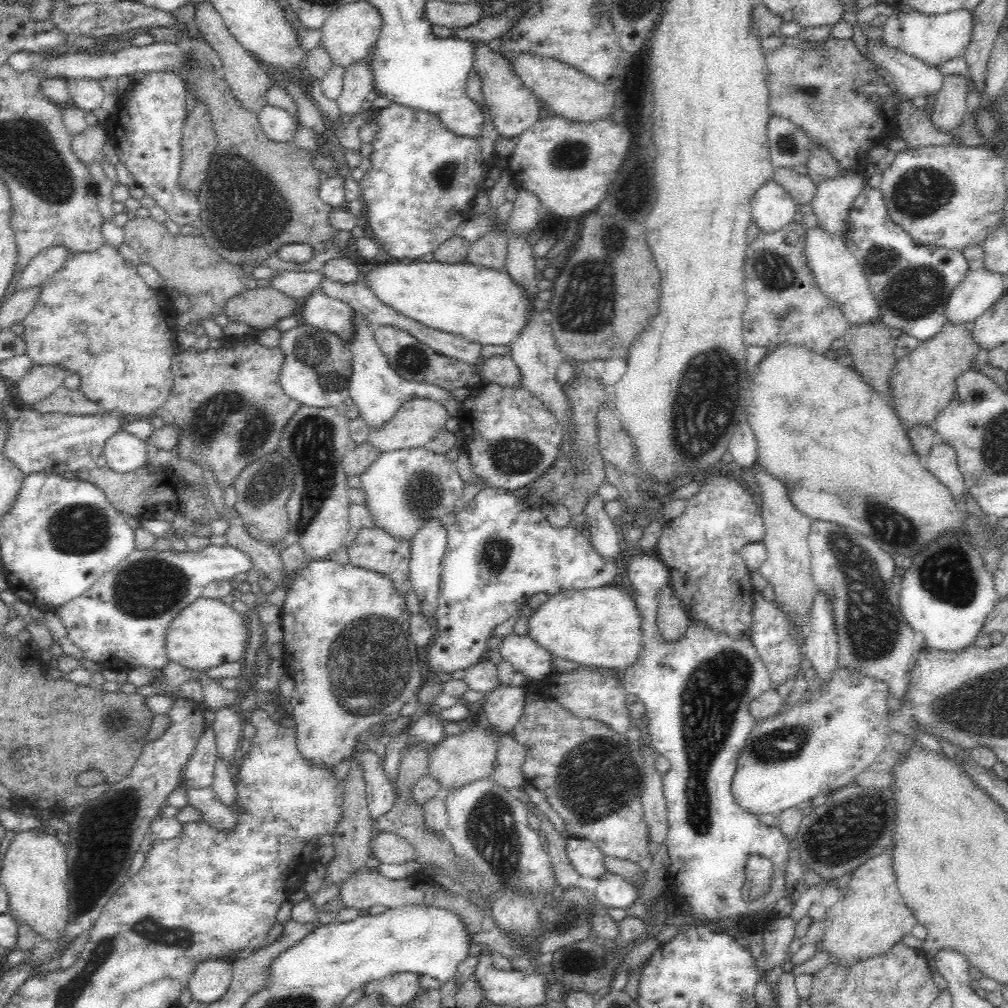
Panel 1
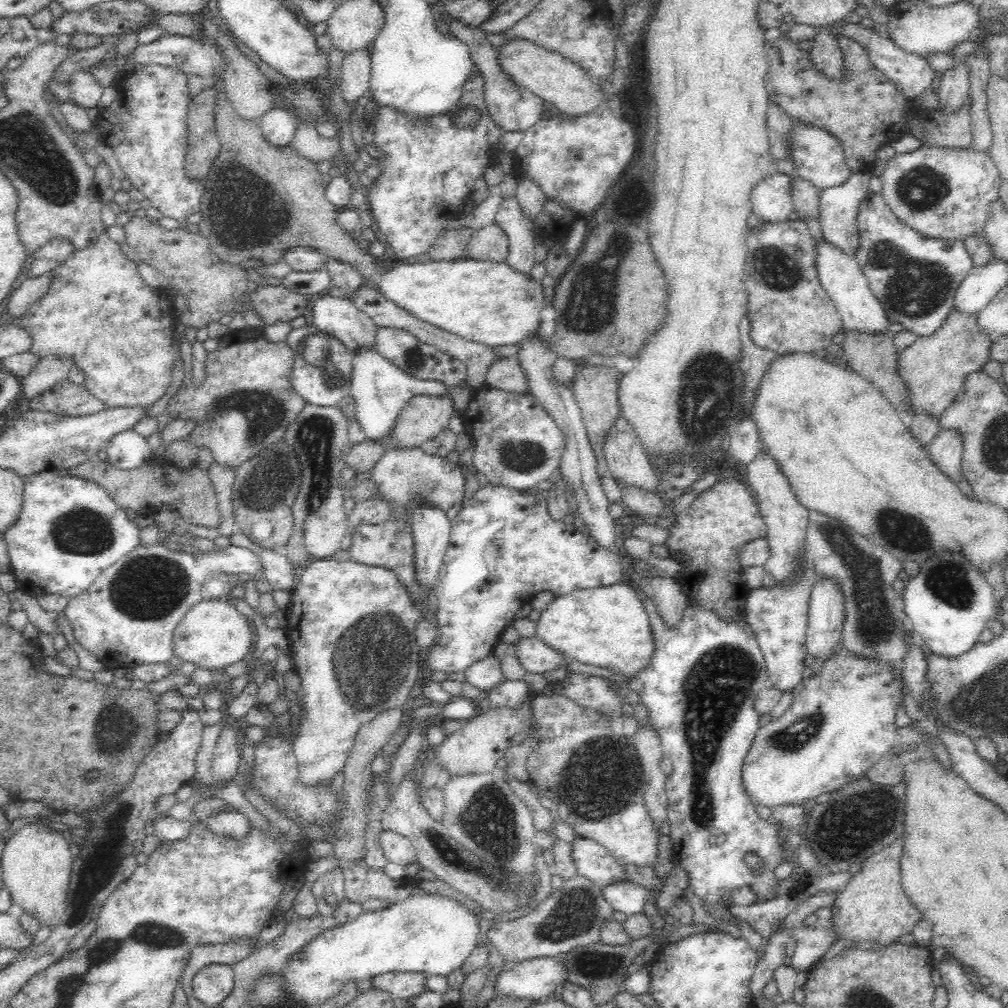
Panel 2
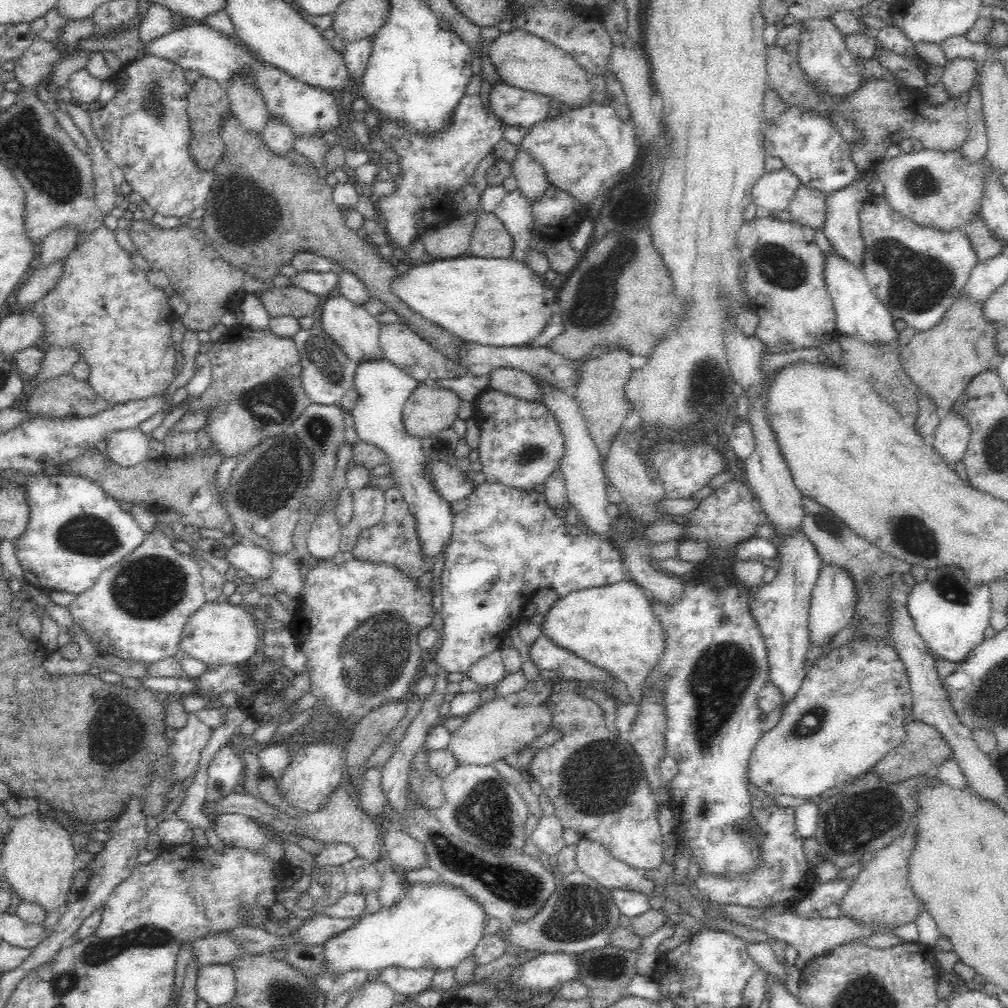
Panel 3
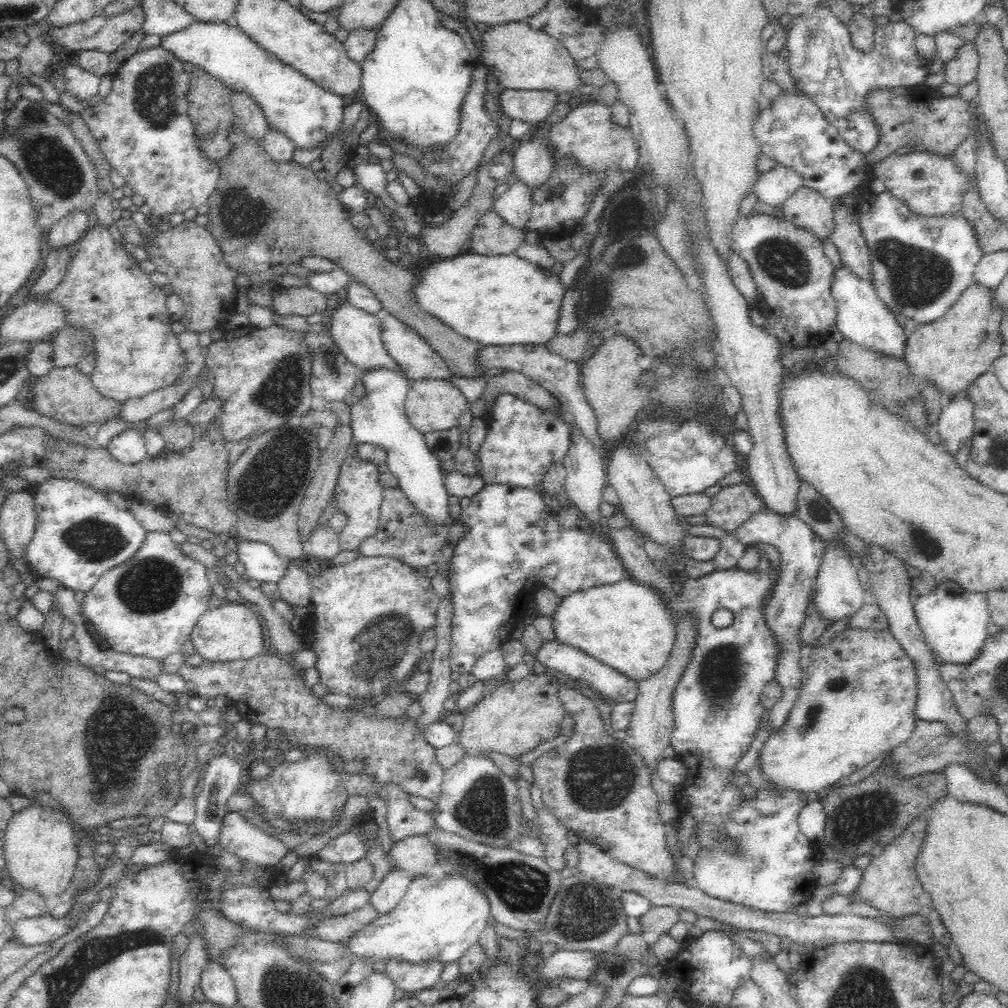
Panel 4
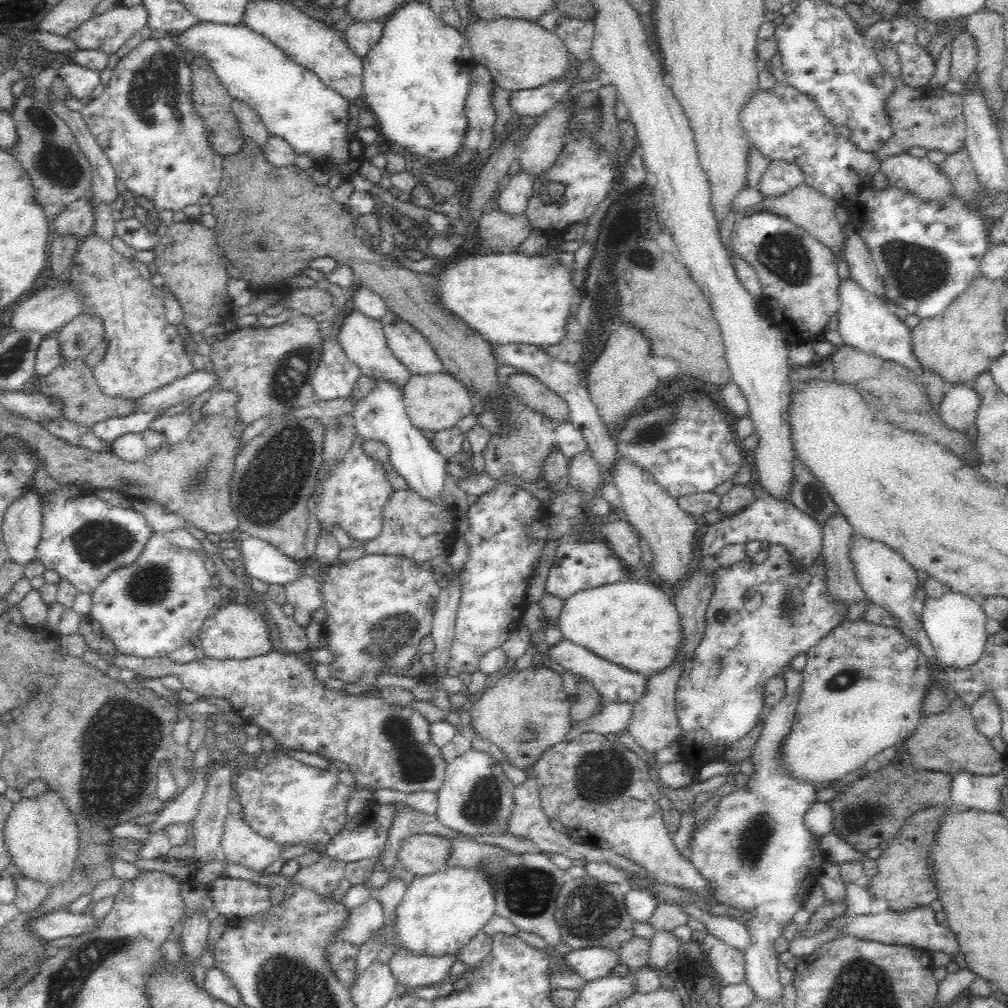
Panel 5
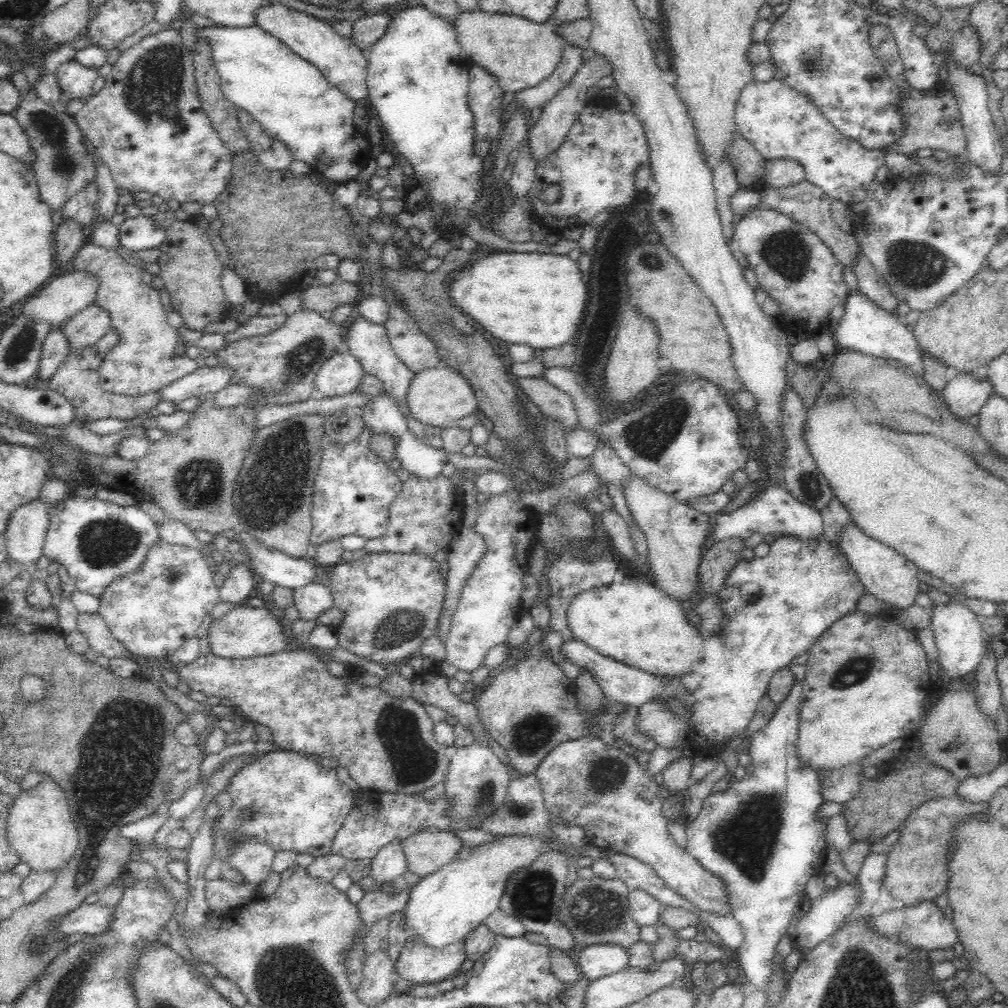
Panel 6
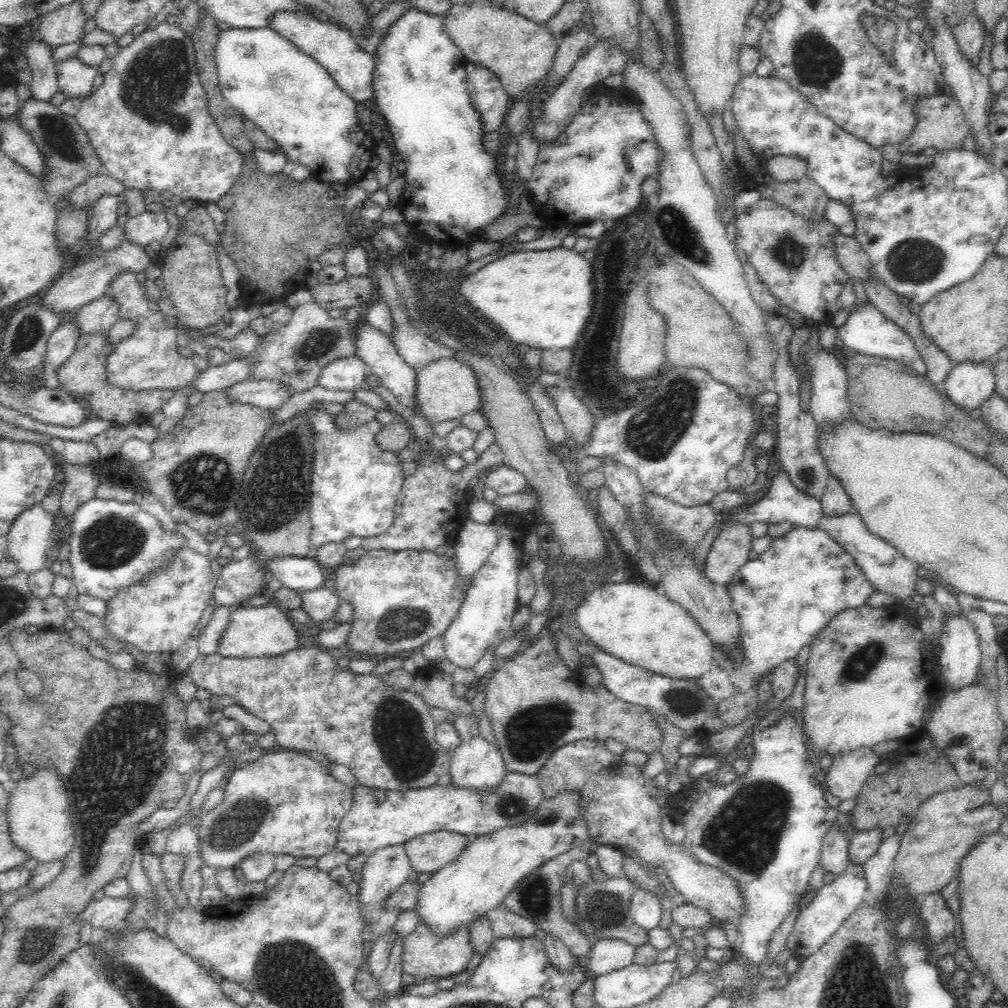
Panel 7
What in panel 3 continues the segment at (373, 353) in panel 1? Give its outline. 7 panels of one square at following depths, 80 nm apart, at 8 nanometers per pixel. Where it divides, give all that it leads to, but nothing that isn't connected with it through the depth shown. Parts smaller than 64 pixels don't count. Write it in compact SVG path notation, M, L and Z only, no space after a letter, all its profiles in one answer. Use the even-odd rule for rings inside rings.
M368 358L364 362L358 362L356 366L353 389L357 392L357 406L351 413L356 432L359 434L358 440L376 445L387 454L392 472L396 477L396 486L402 492L403 500L409 505L410 514L414 518L415 532L422 547L422 555L426 561L432 561L432 564L435 564L444 554L444 546L448 544L452 533L453 514L449 503L445 502L431 486L431 480L427 474L429 459L422 450L422 440L404 431L403 422L400 421L403 408L418 385L440 386L454 390L461 400L473 402L478 398L478 394L482 394L488 388L488 382L490 382L490 375L476 377L470 374L455 379L420 381L384 358Z

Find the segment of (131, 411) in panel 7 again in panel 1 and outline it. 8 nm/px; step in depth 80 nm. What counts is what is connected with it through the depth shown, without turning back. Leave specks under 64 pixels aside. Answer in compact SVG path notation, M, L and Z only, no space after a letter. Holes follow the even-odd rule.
M64 385L59 386L52 394L34 404L32 408L39 413L60 413L80 415L96 415L101 412L100 405L86 399L80 389L68 389Z

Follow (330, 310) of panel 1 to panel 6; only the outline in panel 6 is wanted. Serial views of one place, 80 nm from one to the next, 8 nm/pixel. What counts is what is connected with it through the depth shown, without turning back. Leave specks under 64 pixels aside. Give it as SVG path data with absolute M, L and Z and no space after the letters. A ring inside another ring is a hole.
M363 316L355 318L348 327L347 335L344 337L346 348L352 356L358 359L360 365L363 366L364 373L375 376L376 381L381 380L385 392L393 396L399 402L403 402L407 397L408 386L414 373L396 356L396 353L390 346L390 341L384 328L384 325L366 320Z

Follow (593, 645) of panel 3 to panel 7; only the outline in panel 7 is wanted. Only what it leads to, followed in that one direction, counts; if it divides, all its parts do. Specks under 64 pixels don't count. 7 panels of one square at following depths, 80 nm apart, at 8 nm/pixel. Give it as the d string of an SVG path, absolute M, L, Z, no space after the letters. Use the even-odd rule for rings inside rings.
M646 580L644 582L610 582L590 591L574 612L575 626L587 636L590 644L594 644L602 652L647 671L674 679L691 680L707 673L712 665L712 639L680 604L664 594L660 596L655 584Z

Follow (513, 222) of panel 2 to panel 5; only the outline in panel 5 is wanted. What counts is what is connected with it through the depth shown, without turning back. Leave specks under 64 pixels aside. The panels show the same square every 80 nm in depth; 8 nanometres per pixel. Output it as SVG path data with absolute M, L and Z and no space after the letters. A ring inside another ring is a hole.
M520 171L512 177L508 185L498 191L496 201L498 210L513 217L524 215L533 193L534 181L526 171Z

